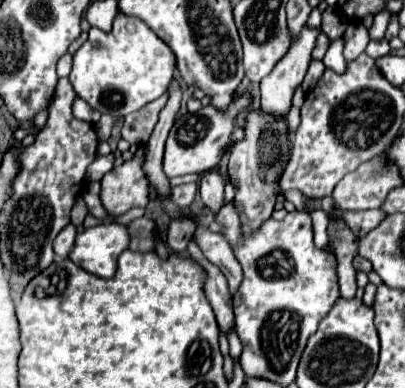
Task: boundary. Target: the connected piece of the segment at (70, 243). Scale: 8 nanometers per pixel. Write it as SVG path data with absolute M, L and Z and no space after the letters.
M68 224L60 234L58 238L54 240L54 252L60 256L60 258L68 258L72 248L74 248L74 240L76 240L76 228L74 224Z

